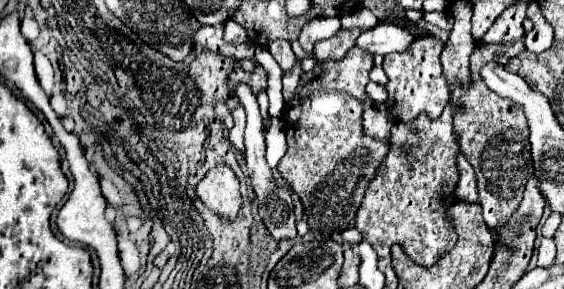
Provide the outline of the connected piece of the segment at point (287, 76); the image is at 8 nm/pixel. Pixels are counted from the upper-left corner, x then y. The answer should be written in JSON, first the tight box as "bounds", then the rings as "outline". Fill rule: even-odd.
{"bounds":[282,59,302,101],"outline":[[[298,59],[296,65],[294,65],[290,71],[284,73],[284,91],[282,91],[282,93],[284,93],[284,99],[286,99],[286,101],[294,95],[294,91],[296,91],[296,87],[298,87],[300,75],[302,75],[302,61]]]}

